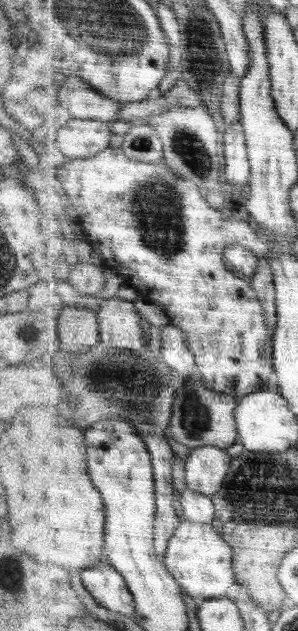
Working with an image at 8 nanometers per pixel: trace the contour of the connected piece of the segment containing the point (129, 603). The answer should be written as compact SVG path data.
M95 565L92 569L87 569L83 577L85 585L102 607L123 615L136 615L135 595L129 588L126 577L113 565Z

